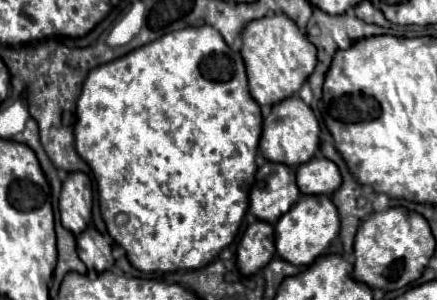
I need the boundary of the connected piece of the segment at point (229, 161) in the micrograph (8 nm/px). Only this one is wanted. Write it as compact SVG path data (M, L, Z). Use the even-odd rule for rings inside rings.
M197 26L197 28L183 28L177 32L169 32L133 52L127 56L121 56L109 64L93 68L85 82L83 92L77 100L77 122L75 122L75 148L77 154L91 166L97 190L99 190L99 206L101 216L107 220L107 232L109 236L125 248L127 260L133 268L141 272L175 272L175 270L197 270L205 264L211 264L219 252L229 246L241 226L241 220L249 208L249 188L253 184L253 176L257 170L255 156L257 156L257 144L261 136L261 124L263 116L259 110L259 104L251 98L247 88L247 76L245 66L239 54L231 52L231 48L225 44L223 36L213 26ZM125 212L129 216L129 222L123 226L115 224L115 214Z

